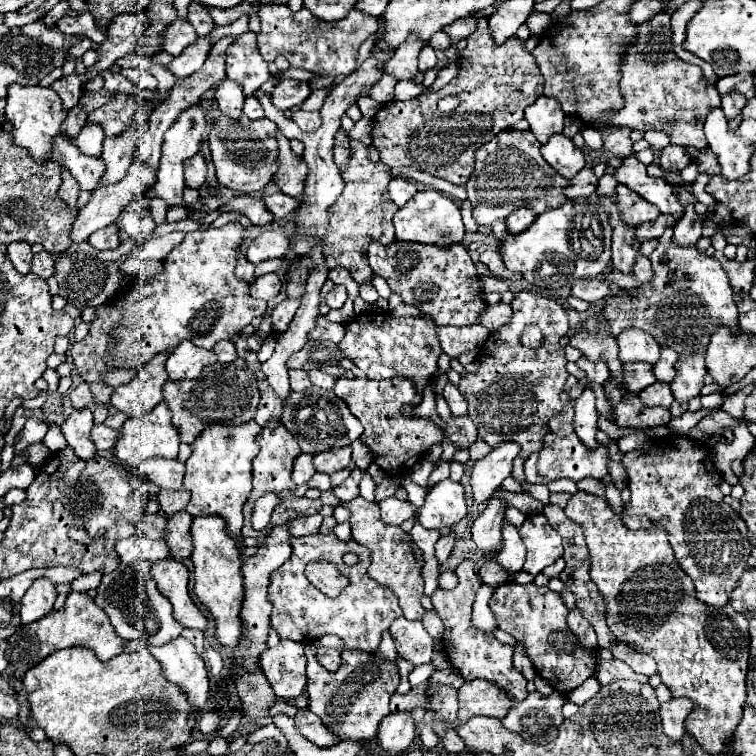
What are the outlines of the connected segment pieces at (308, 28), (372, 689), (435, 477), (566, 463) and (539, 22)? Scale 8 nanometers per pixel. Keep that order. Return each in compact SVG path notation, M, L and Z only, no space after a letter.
M263 3L259 11L261 31L257 33L257 47L263 59L273 61L277 55L285 55L291 67L301 67L321 77L349 75L357 69L355 59L361 43L377 31L377 17L359 9L349 11L341 21L321 21L307 9L293 13L285 3Z
M305 645L309 677L309 711L313 711L323 721L323 725L339 739L371 741L377 735L377 723L391 713L389 699L399 685L397 665L379 659L373 653L343 651L341 667L335 673L329 673L319 665L317 651L315 645Z
M439 461L439 463L435 465L431 477L429 477L429 487L433 487L433 483L439 483L439 481L445 479L445 477L449 477L449 463L447 463L447 461Z
M547 433L543 439L543 447L535 453L531 453L525 461L526 480L531 484L544 484L545 475L553 475L555 479L567 478L573 481L581 481L585 477L593 477L593 479L603 479L609 469L609 449L603 443L597 443L595 449L587 447L575 433L567 435L567 437L557 437Z
M533 11L533 13L529 15L529 19L527 19L526 22L533 35L541 35L541 33L545 31L545 27L549 27L549 25L551 25L551 15Z

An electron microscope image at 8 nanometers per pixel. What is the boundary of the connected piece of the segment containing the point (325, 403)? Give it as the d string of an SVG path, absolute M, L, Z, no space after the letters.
M309 387L309 391L299 391L299 393L291 391L283 407L281 423L297 439L301 451L305 453L319 453L319 451L351 445L355 439L361 437L363 431L359 419L349 411L349 407L341 399L337 399L333 391L321 387Z

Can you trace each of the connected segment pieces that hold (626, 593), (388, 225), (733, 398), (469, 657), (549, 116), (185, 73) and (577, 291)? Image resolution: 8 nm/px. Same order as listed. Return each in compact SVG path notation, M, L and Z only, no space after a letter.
M581 491L569 499L565 515L577 525L581 525L585 533L591 557L591 579L605 599L609 627L617 631L623 643L629 643L629 647L635 647L657 661L659 667L657 673L663 685L671 689L673 697L687 697L693 701L695 707L685 719L687 733L703 747L703 751L711 755L721 753L731 741L737 725L741 723L743 705L747 699L745 693L745 675L749 659L747 619L741 613L737 613L731 605L713 609L697 601L693 581L689 579L689 575L685 575L685 571L681 571L665 531L661 529L629 531L623 525L621 517L611 511L605 499Z
M351 141L351 163L341 173L345 181L345 189L339 195L339 199L329 207L329 231L325 235L325 251L323 251L329 269L333 267L349 269L359 285L371 283L373 277L373 271L367 261L369 245L373 241L391 245L395 241L391 219L399 209L391 201L387 191L387 185L393 179L389 167L381 161L373 163L369 159L369 151L371 151L369 145L363 145L361 141Z
M747 383L747 385L743 385L739 391L727 395L727 399L725 399L725 403L723 403L721 409L727 411L727 413L733 415L733 417L743 417L745 399L747 399L747 395L749 395L753 389L755 389L755 383Z
M465 559L457 569L455 575L459 579L457 587L451 591L437 591L431 601L433 607L437 611L437 615L441 617L443 625L445 625L445 635L443 635L443 645L447 651L447 657L451 659L451 663L455 665L455 669L461 673L461 677L465 681L473 681L473 679L487 679L493 683L499 683L505 691L511 693L511 697L515 699L515 703L519 703L519 699L525 699L525 695L529 693L525 689L527 679L513 669L511 657L513 657L513 647L499 643L493 635L477 635L475 629L471 629L471 609L473 609L473 601L475 601L475 593L481 585L479 575L475 573L475 561L473 559Z
M541 95L533 105L525 109L529 129L535 133L539 143L547 143L553 133L561 133L565 127L565 113L557 99Z
M199 37L199 39L197 39L193 45L189 45L179 57L173 59L173 63L171 63L171 73L181 79L181 77L189 77L191 73L199 71L199 69L203 67L203 63L205 63L205 57L207 57L207 53L209 53L209 47L211 47L209 39L207 39L207 37Z
M583 279L571 287L573 297L589 301L589 303L603 299L607 293L609 293L609 285L605 281L599 281L599 279Z

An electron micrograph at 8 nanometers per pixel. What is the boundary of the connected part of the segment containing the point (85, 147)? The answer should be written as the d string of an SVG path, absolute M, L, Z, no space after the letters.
M83 127L79 137L75 139L75 145L85 153L85 155L93 155L93 157L101 157L103 155L103 135L99 127Z

